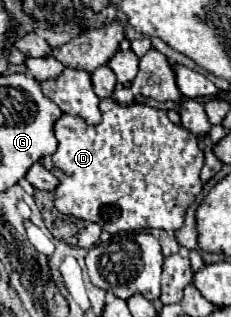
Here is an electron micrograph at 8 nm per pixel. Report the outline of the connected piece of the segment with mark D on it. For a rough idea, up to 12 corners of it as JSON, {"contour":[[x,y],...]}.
{"contour":[[164,110],[64,114],[56,208],[106,232],[178,230],[198,138]]}

